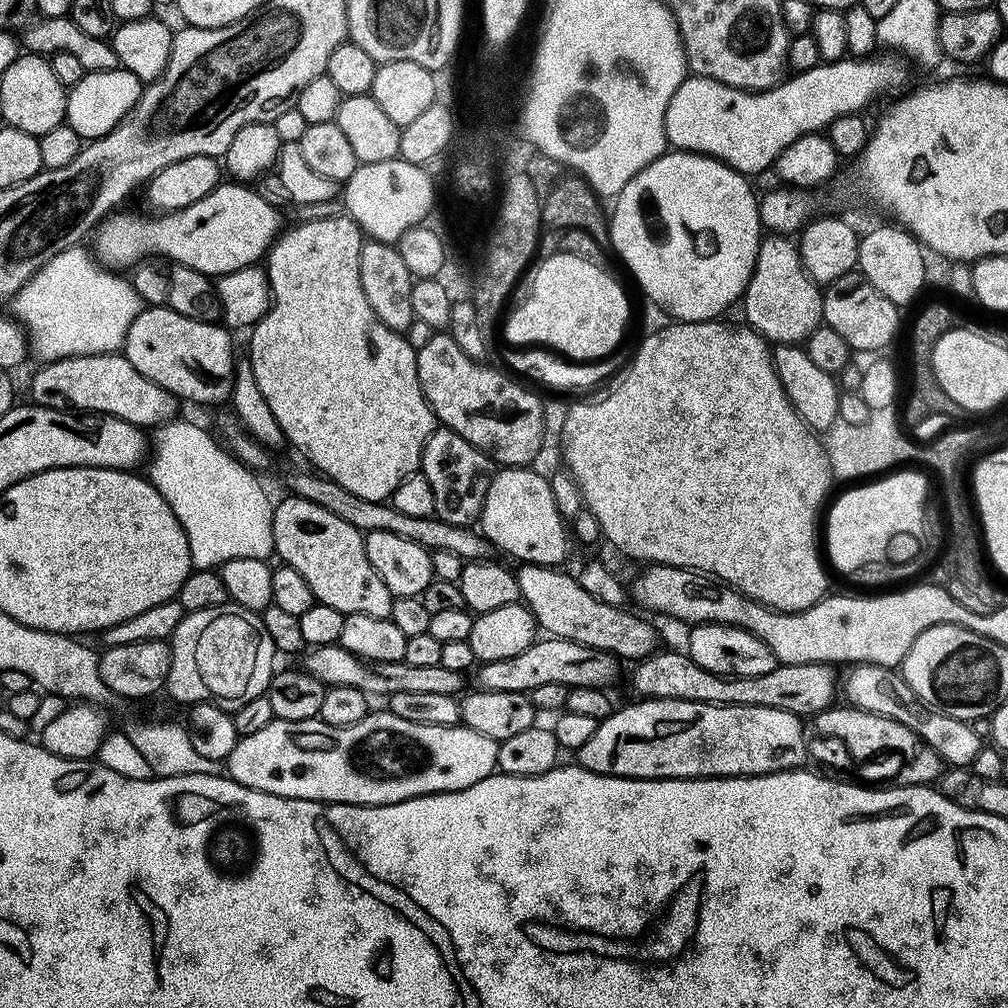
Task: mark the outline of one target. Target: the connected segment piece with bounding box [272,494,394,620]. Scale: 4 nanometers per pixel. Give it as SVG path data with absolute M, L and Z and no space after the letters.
M285 495L281 504L277 503L272 510L272 543L275 555L289 564L302 578L306 578L306 586L310 586L313 597L326 606L334 606L334 610L345 614L370 614L370 618L389 619L392 615L392 602L394 597L390 590L386 590L386 582L378 578L374 566L370 566L370 558L366 558L364 533L359 532L350 522L342 522L338 514L330 514L322 506L310 502L301 496Z

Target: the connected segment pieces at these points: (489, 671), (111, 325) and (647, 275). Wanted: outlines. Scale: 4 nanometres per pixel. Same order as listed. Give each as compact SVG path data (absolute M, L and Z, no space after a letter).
M537 638L533 644L526 646L522 654L514 658L502 658L481 663L475 669L475 687L486 692L523 692L531 694L540 686L550 683L562 683L570 688L594 686L604 688L616 676L617 657L578 642L557 640L555 638Z
M84 246L67 248L46 262L10 301L11 315L22 325L37 361L61 360L71 356L119 353L126 334L142 311L138 290L131 279L104 267Z
M669 150L643 168L615 197L616 209L610 212L612 248L624 259L647 299L665 308L673 321L715 320L743 297L762 239L758 196L748 184L749 177L711 156Z

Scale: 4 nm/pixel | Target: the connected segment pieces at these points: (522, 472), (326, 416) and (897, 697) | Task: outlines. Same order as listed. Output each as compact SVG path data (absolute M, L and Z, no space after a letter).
M504 466L493 475L490 490L486 490L486 500L482 502L478 528L484 531L485 538L498 551L513 556L516 562L560 566L568 556L569 525L554 506L554 494L549 477L538 474L531 466Z
M328 216L325 220L308 220L297 228L281 231L275 244L266 253L266 271L270 290L272 291L272 305L268 307L261 320L251 329L252 352L250 359L254 378L258 378L258 387L266 397L274 418L278 418L278 426L282 426L284 439L289 445L293 444L317 473L323 474L328 479L338 482L350 494L358 494L358 498L387 501L392 492L402 482L420 467L420 455L424 449L426 438L436 427L438 421L432 413L432 407L426 402L422 394L422 386L418 382L418 366L416 365L416 348L407 339L407 335L390 330L382 322L378 322L378 314L370 310L370 302L366 302L366 294L362 294L362 282L358 282L358 254L362 250L365 237L362 229L351 216Z
M859 664L851 667L846 682L842 684L844 692L853 707L866 709L868 712L882 714L902 723L938 753L940 759L951 767L971 767L978 750L984 746L983 739L974 734L972 726L963 720L950 718L943 712L928 707L918 700L913 688L905 682L903 675L893 669L878 664Z

